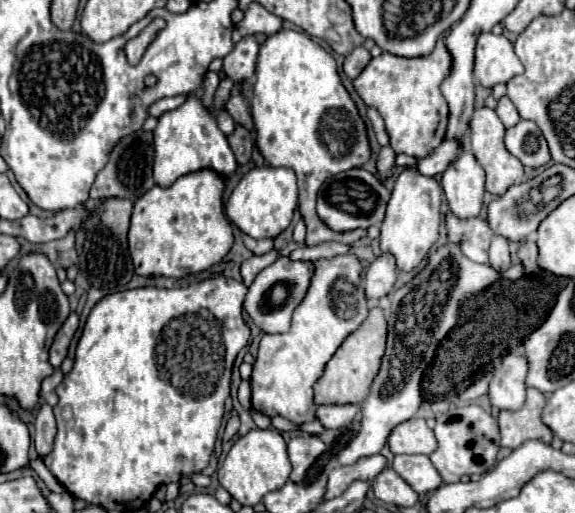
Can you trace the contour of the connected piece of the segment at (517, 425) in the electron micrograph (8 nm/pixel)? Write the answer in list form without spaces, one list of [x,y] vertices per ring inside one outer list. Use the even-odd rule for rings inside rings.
[[[527,389],[527,401],[519,411],[501,411],[499,413],[501,447],[517,449],[523,441],[529,439],[551,443],[553,433],[541,421],[543,407],[545,407],[545,395],[537,389]]]

